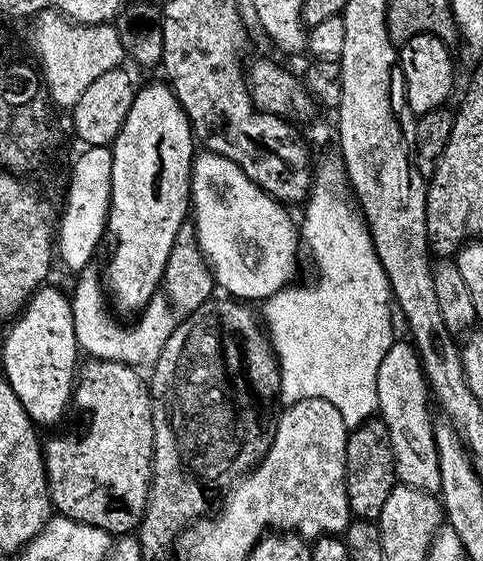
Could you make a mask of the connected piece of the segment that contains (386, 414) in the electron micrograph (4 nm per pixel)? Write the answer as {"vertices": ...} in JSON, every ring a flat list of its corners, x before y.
{"vertices":[[408,340,393,341,386,356,382,356,382,364,378,364,378,414,388,429,397,479,414,489,436,492,440,488,439,456,433,430,434,417,428,411,428,398,430,402,430,388,415,345]]}

